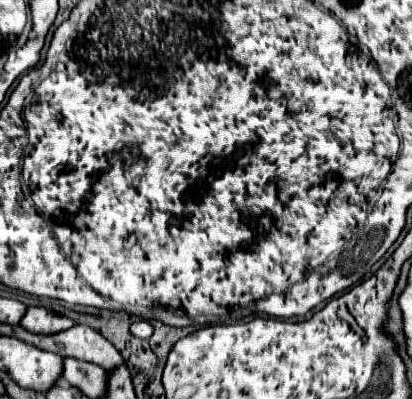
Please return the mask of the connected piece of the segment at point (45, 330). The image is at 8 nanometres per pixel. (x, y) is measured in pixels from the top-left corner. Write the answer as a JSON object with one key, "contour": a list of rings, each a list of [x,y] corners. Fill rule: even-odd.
{"contour":[[[30,306],[26,314],[22,316],[20,322],[22,328],[34,332],[34,334],[56,334],[62,330],[68,330],[74,326],[74,322],[68,316],[56,314],[50,308],[40,308],[40,306]]]}

